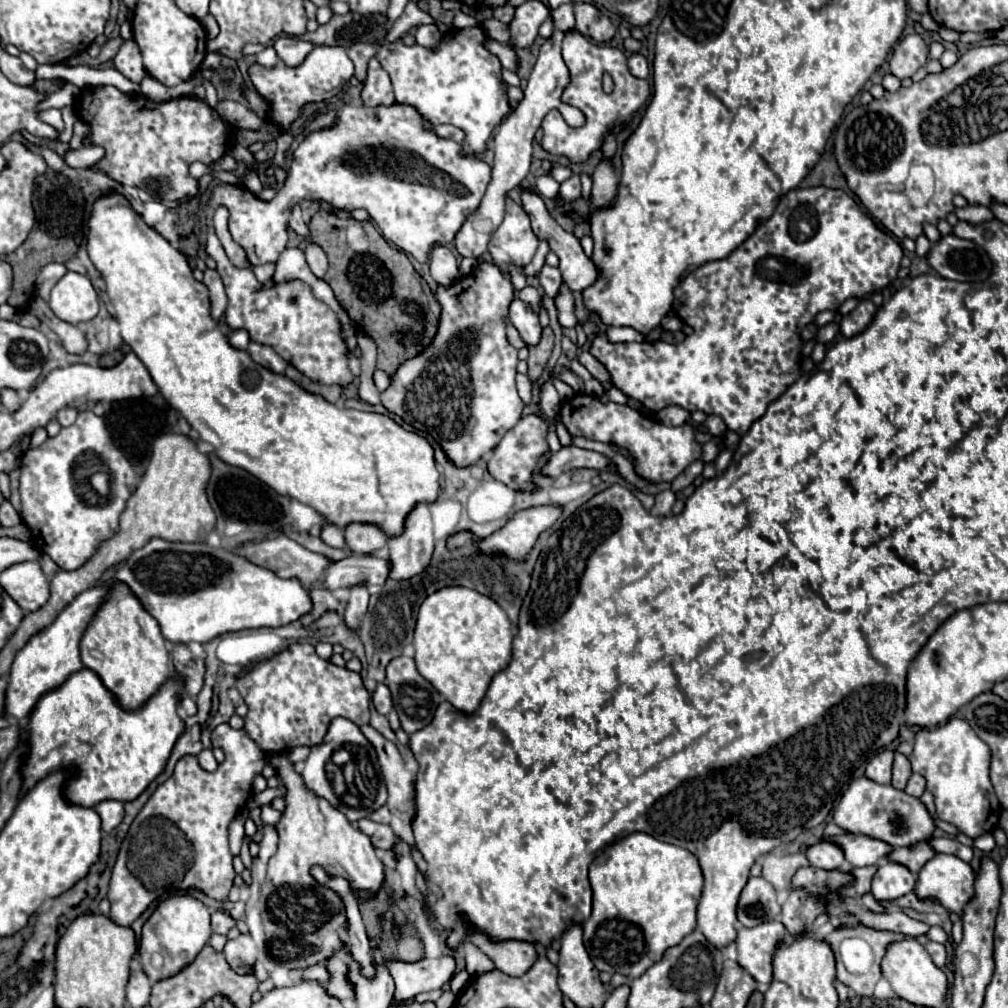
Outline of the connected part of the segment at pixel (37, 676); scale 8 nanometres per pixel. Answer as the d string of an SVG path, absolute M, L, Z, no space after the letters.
M110 582L78 594L50 626L34 634L28 640L28 644L16 654L12 664L12 676L8 680L6 698L4 698L4 716L12 716L16 720L28 718L34 712L36 702L44 694L62 686L70 674L82 668L78 656L78 642L82 638L82 630L86 630L86 622L90 622L94 610L98 610L98 602L102 602L102 594L106 594L106 586L110 586Z

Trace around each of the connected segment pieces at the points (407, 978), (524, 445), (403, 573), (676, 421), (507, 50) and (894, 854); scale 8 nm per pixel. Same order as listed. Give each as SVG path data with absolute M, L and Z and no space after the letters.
M452 956L442 958L422 958L414 964L406 962L386 962L388 972L396 982L394 1000L406 1002L412 1000L420 992L430 992L450 984L452 976L456 974L456 960Z
M536 414L524 416L512 430L508 430L504 434L500 444L496 446L494 456L488 460L488 472L498 482L506 484L512 490L530 490L530 488L534 488L532 478L534 478L534 472L536 472L536 460L538 460L540 454L544 454L548 450L546 430L548 430L548 426L540 416L536 416Z
M426 504L416 506L406 518L406 530L398 538L390 538L388 558L394 562L394 570L390 570L392 580L408 580L420 574L432 560L434 552L434 536L432 536L432 520Z
M668 406L668 408L660 410L660 412L656 414L656 418L658 418L662 424L666 424L666 426L682 426L684 422L688 422L690 414L688 414L686 410L682 410L680 406Z
M488 40L486 42L486 48L500 58L500 62L502 62L502 66L506 70L510 70L510 72L516 72L518 70L518 54L516 54L516 50L512 46L504 46L502 42Z
M924 840L924 842L918 842L918 844L912 844L912 846L904 846L904 848L894 848L890 852L890 858L898 864L904 864L910 872L918 874L924 864L928 860L932 860L936 856L936 850Z

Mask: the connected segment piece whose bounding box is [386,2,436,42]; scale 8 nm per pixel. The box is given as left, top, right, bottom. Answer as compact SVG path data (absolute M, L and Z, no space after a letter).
M408 2L404 14L390 26L390 30L386 34L386 40L394 42L402 34L406 34L410 28L416 28L418 24L430 24L430 22L436 22L436 20L428 12L422 12L414 2Z

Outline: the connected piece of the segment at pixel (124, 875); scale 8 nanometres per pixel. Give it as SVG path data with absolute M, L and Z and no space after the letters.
M220 724L212 730L212 744L214 748L222 748L226 752L226 760L216 772L204 772L194 756L180 758L174 774L156 788L146 806L134 818L126 836L128 848L124 838L108 888L108 900L112 904L110 918L116 924L130 926L154 900L158 900L160 884L162 888L172 890L202 890L206 896L218 902L228 902L228 892L236 878L236 870L232 866L234 858L228 848L228 826L238 816L238 810L244 810L252 798L254 778L262 774L262 768L266 766L266 754L246 736L244 730L234 730L228 724Z

